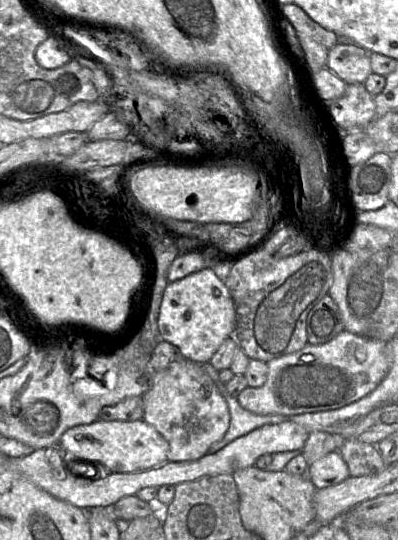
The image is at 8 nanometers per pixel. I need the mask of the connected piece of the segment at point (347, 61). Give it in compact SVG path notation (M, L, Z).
M337 43L328 50L327 67L345 83L364 83L372 73L370 52L359 45Z

